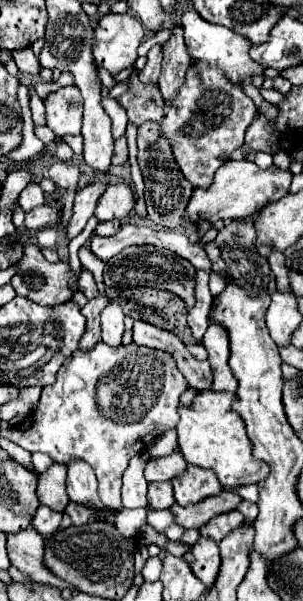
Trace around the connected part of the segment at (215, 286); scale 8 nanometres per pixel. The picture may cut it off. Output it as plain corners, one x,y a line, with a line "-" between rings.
211,272
208,285
212,296
217,296
226,287
226,279
220,274

